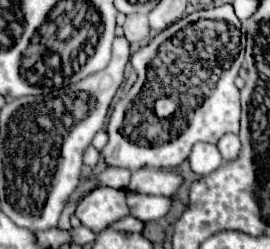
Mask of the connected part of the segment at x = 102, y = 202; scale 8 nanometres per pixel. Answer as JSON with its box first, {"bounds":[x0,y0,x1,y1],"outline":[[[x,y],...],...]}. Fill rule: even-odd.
{"bounds":[75,188,129,232],"outline":[[[97,188],[79,204],[75,216],[81,220],[83,226],[101,232],[115,220],[129,214],[125,206],[125,194],[125,190]]]}

